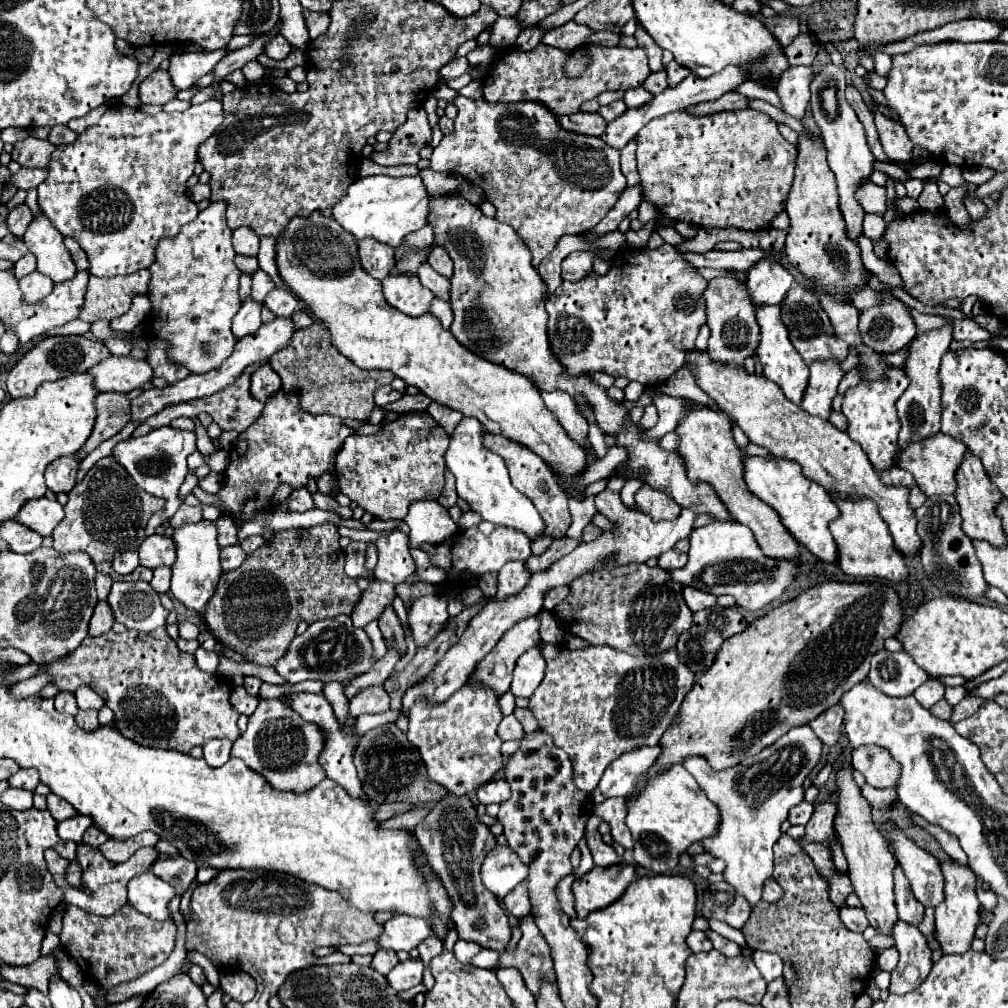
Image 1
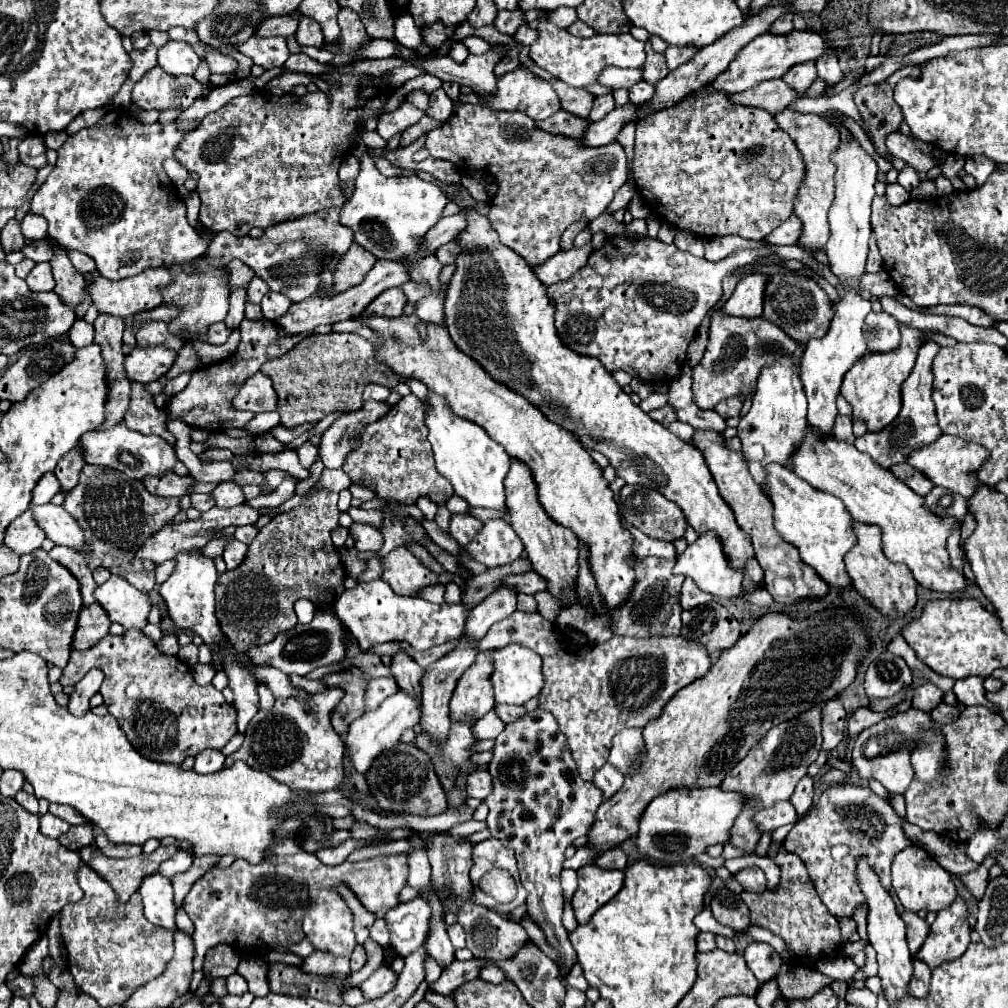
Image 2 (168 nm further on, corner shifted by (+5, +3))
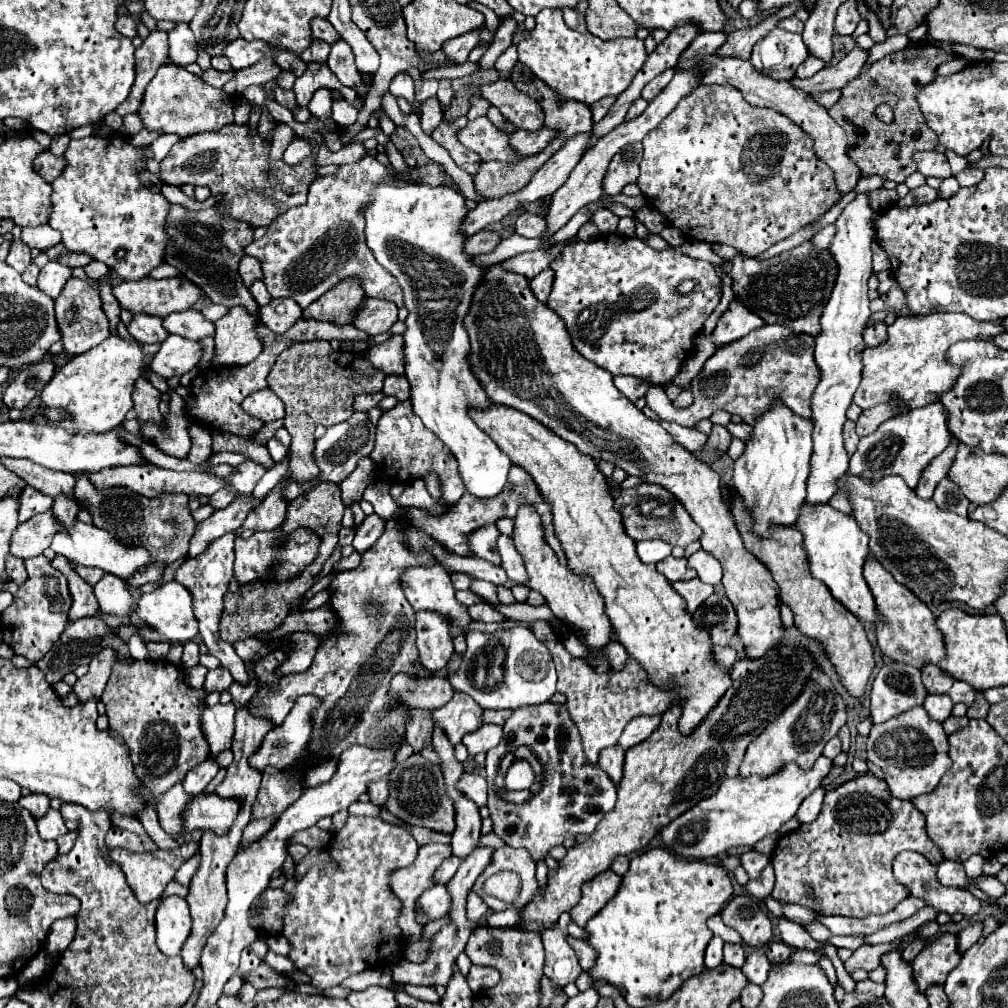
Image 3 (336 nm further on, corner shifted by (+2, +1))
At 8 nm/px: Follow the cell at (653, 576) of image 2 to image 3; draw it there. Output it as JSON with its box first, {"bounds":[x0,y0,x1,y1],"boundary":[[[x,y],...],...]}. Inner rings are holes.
{"bounds":[656,557,696,583],"boundary":[[[666,557],[660,563],[656,563],[658,573],[662,573],[670,583],[676,581],[684,581],[684,579],[692,579],[696,577],[696,571],[686,567],[686,559],[676,559],[676,557]]]}

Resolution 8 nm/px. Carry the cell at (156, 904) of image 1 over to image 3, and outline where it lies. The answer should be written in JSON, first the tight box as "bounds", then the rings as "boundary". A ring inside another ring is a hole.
{"bounds":[156,895,190,955],"boundary":[[[178,895],[162,897],[156,911],[156,945],[166,955],[178,955],[190,935],[190,911],[186,899]]]}

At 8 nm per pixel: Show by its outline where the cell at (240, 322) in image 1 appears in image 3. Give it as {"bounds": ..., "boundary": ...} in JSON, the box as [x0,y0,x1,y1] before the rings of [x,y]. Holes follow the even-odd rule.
{"bounds":[164,309,216,341],"boundary":[[[188,309],[182,313],[172,313],[164,319],[164,327],[168,333],[180,335],[190,341],[200,341],[204,337],[214,337],[216,327],[210,321],[204,321],[202,313],[196,309]]]}

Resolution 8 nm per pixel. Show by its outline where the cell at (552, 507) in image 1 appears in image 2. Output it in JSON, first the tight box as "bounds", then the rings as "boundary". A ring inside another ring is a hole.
{"bounds":[505,463,579,607],"boundary":[[[511,463],[511,471],[505,479],[505,495],[507,495],[507,511],[509,511],[509,523],[513,531],[521,537],[527,557],[531,561],[533,571],[537,571],[547,581],[547,591],[561,603],[561,607],[567,607],[567,599],[563,595],[565,589],[577,585],[577,573],[579,573],[579,539],[569,529],[561,529],[561,525],[553,523],[549,517],[545,517],[545,509],[539,505],[537,499],[537,485],[533,483],[533,475],[527,467],[519,463]]]}

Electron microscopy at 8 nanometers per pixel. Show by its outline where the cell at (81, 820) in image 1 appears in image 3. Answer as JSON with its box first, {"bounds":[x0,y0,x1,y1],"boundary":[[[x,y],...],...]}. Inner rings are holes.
{"bounds":[36,809,68,839],"boundary":[[[50,809],[36,823],[38,823],[38,833],[40,833],[42,839],[58,839],[60,835],[68,833],[68,829],[66,829],[66,825],[62,821],[62,815],[56,809]]]}

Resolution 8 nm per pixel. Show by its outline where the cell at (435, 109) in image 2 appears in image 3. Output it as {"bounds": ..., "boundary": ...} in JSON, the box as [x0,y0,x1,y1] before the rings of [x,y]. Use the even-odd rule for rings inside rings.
{"bounds":[438,79,454,109],"boundary":[[[442,79],[440,81],[440,89],[438,89],[438,101],[440,101],[440,107],[444,109],[444,105],[448,105],[448,101],[452,101],[454,97],[454,91],[450,87],[450,81],[448,79]]]}

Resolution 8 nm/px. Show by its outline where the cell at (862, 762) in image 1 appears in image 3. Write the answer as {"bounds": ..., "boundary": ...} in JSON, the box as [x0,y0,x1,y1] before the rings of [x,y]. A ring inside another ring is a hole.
{"bounds":[866,705,952,799],"boundary":[[[922,705],[908,709],[908,713],[892,717],[880,725],[872,725],[872,731],[866,739],[866,759],[884,771],[890,793],[900,799],[912,799],[922,793],[930,793],[952,765],[948,757],[948,735],[938,721],[928,717]]]}

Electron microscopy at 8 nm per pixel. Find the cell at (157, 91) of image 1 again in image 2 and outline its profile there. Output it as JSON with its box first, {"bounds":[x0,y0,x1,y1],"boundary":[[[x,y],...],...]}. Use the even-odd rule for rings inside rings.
{"bounds":[133,67,211,109],"boundary":[[[153,67],[133,87],[133,103],[139,109],[189,109],[195,99],[209,95],[211,87],[199,83],[191,75],[169,75],[161,67]]]}

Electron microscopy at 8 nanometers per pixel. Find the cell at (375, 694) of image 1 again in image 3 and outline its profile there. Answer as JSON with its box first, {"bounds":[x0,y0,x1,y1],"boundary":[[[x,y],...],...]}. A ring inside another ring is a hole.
{"bounds":[388,673,454,711],"boundary":[[[398,673],[392,679],[392,687],[388,693],[392,699],[404,701],[404,705],[434,711],[452,699],[454,689],[448,679],[440,675],[416,679],[408,677],[408,673]]]}

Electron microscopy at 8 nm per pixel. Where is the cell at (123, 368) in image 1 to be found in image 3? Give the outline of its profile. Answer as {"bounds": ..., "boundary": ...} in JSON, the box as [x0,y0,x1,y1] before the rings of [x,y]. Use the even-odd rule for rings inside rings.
{"bounds":[148,335,202,379],"boundary":[[[170,335],[162,345],[154,359],[148,363],[148,369],[164,379],[176,375],[182,377],[192,367],[196,367],[202,355],[202,347],[196,341],[188,341],[178,335]]]}

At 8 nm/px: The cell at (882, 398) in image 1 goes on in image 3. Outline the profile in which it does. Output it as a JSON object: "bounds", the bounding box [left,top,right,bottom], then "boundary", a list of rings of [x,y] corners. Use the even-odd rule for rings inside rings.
{"bounds":[854,313,1002,411],"boundary":[[[928,313],[896,317],[888,327],[888,341],[878,347],[866,347],[862,353],[862,381],[854,395],[854,403],[860,409],[876,407],[878,403],[900,401],[908,411],[924,407],[946,393],[956,377],[958,369],[946,363],[946,351],[952,343],[962,339],[992,339],[1002,333],[1000,321],[976,321],[964,313]]]}

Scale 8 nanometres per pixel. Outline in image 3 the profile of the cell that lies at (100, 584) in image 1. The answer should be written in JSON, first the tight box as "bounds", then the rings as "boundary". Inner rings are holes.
{"bounds":[74,565,104,585],"boundary":[[[74,565],[74,569],[80,573],[82,579],[86,579],[90,585],[96,585],[96,581],[104,575],[104,571],[96,569],[96,567],[82,567],[82,565]]]}

